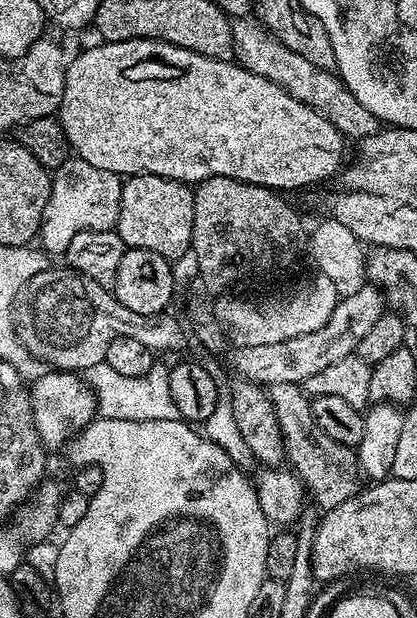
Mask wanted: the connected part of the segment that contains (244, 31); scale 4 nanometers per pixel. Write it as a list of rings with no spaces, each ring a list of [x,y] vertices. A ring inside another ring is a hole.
[[[238,18],[232,24],[234,30],[233,59],[252,74],[260,74],[260,78],[268,78],[276,86],[280,86],[292,98],[312,106],[316,111],[328,118],[336,130],[340,130],[343,137],[361,142],[372,134],[380,131],[380,122],[356,99],[356,94],[348,90],[348,86],[334,72],[320,70],[320,66],[312,66],[308,58],[288,50],[284,42],[280,42],[257,19]]]

